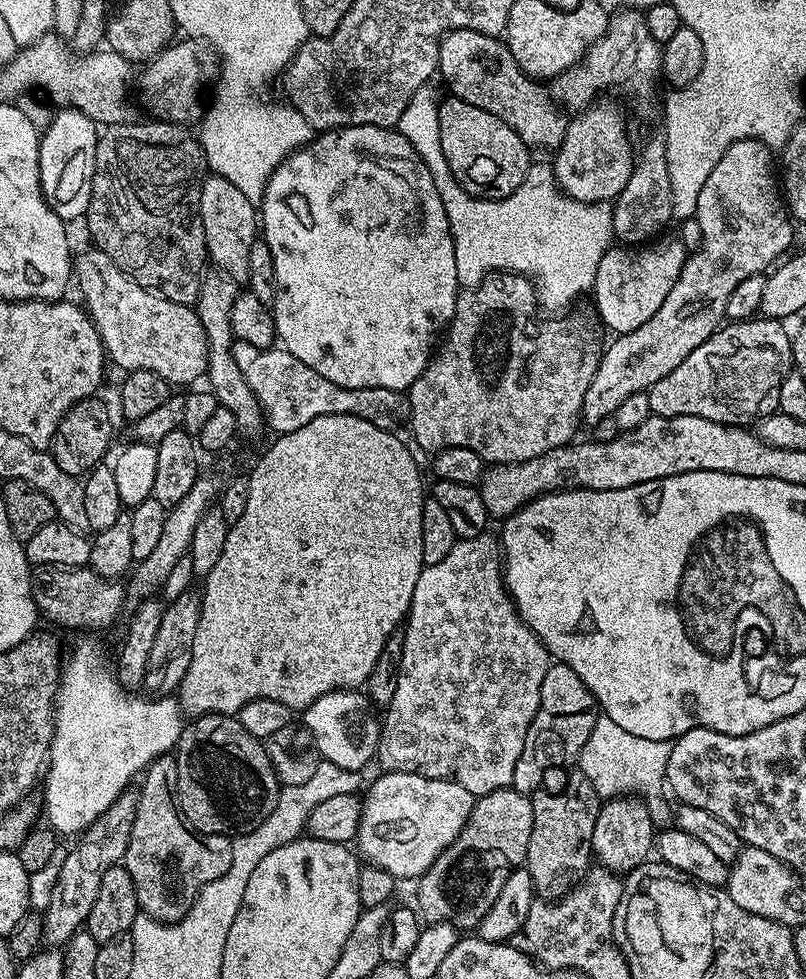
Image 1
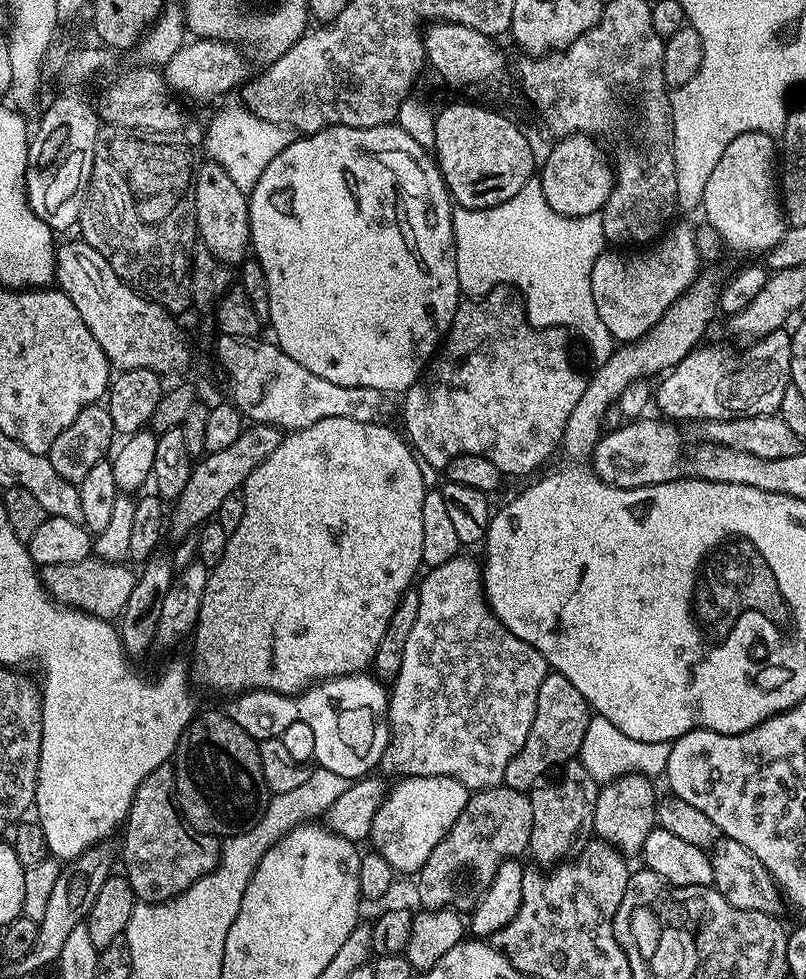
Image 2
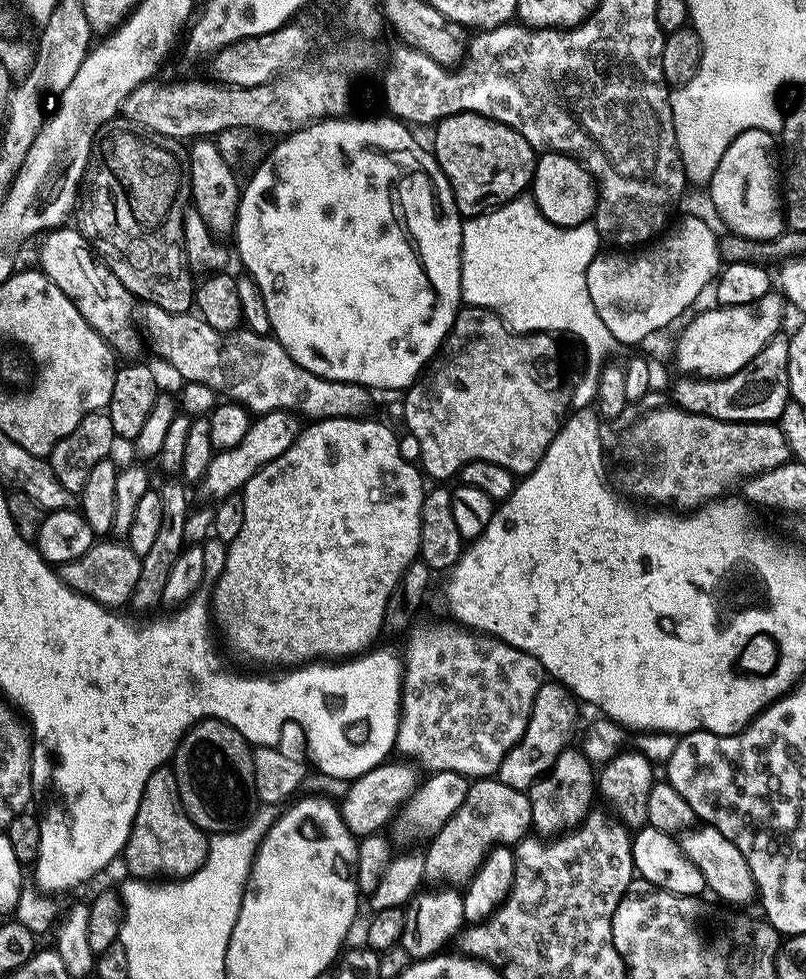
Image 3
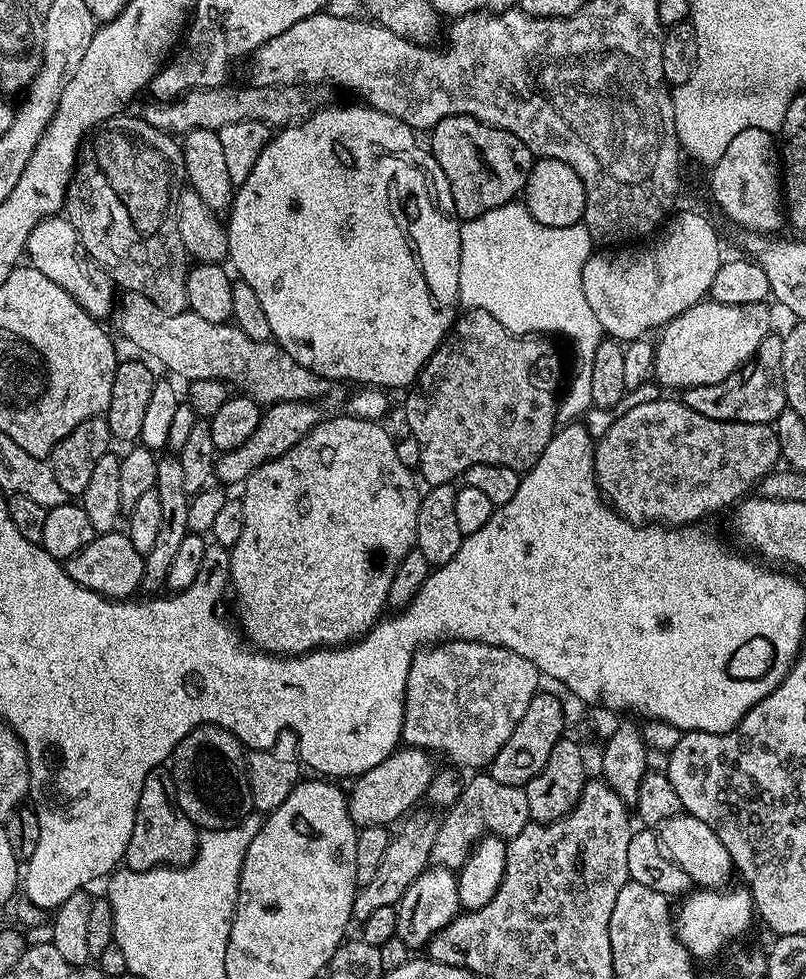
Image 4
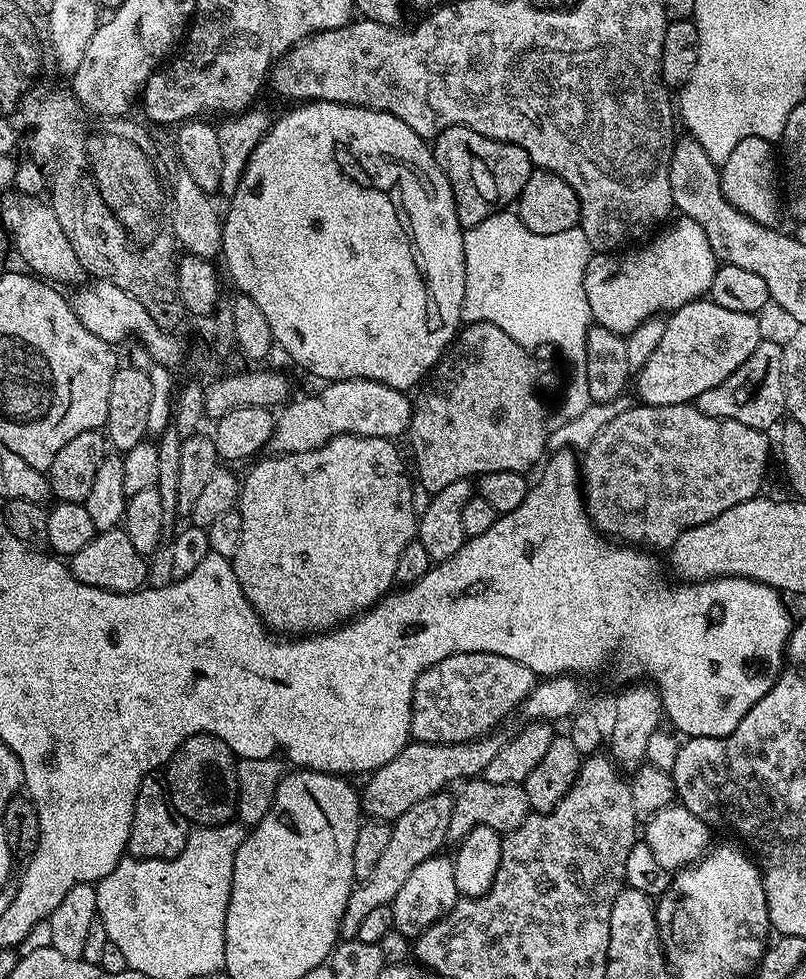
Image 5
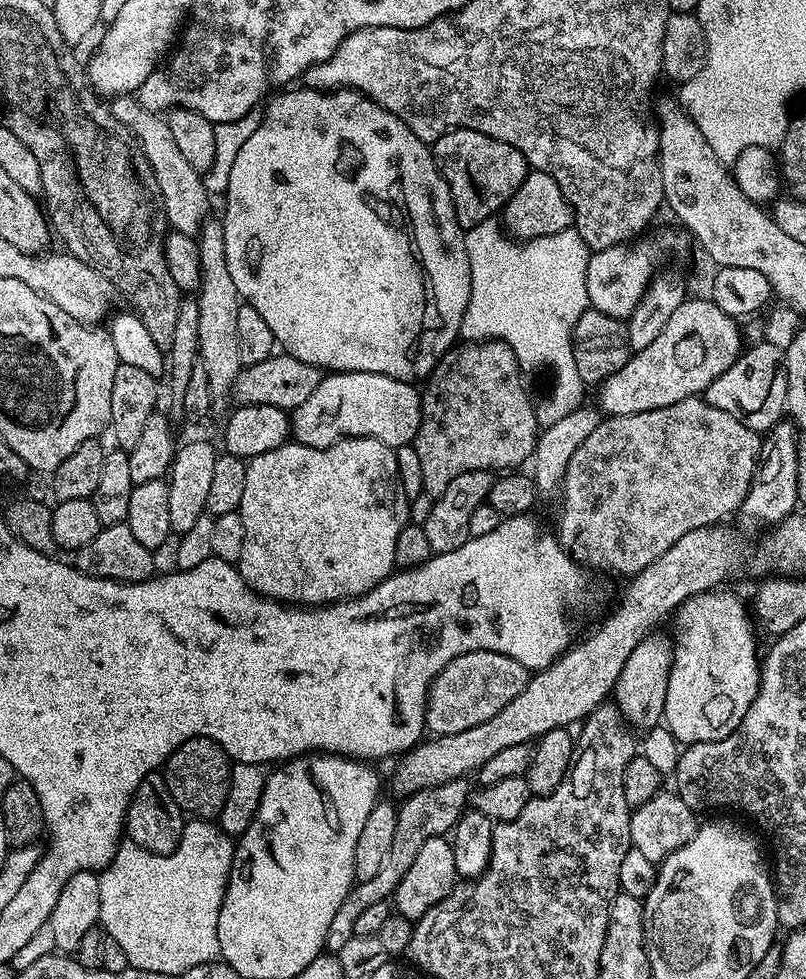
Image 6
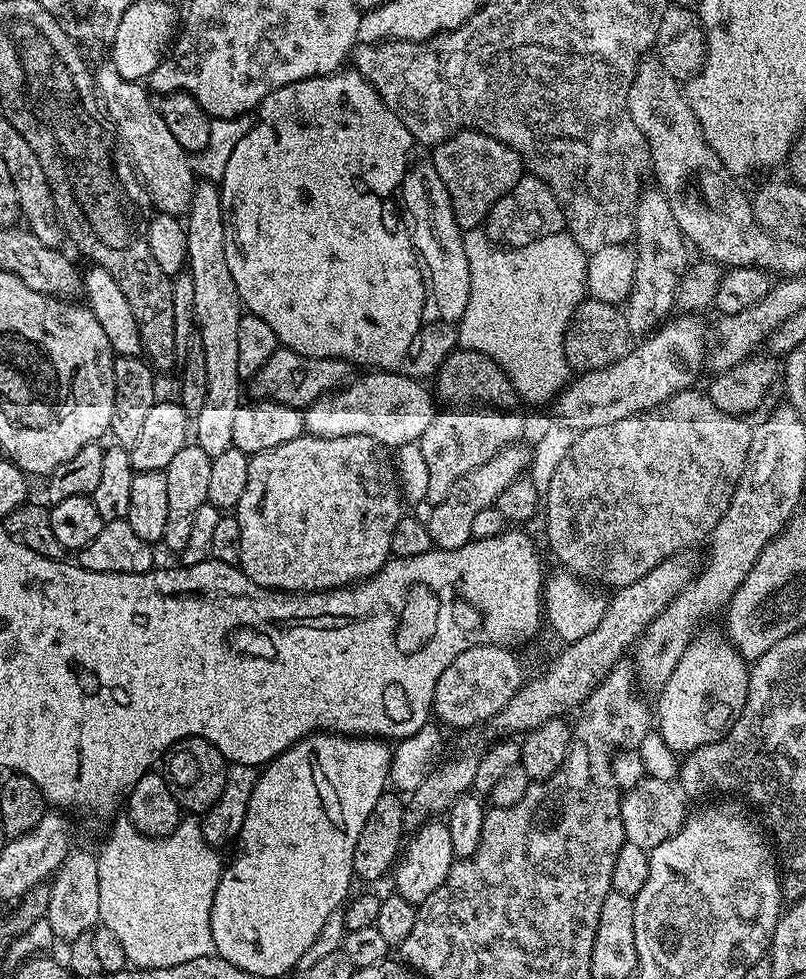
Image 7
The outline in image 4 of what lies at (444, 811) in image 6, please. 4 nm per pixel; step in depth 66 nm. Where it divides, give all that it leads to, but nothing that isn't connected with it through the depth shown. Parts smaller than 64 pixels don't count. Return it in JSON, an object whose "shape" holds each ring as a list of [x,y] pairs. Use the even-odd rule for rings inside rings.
{"shape":[[[413,811],[403,817],[395,829],[394,835],[389,839],[386,846],[386,854],[382,857],[382,863],[378,866],[378,871],[370,882],[363,885],[357,891],[352,907],[352,920],[363,922],[374,914],[374,910],[379,910],[381,906],[395,906],[400,903],[402,894],[424,873],[425,868],[429,867],[432,858],[432,847],[434,846],[434,834],[438,834],[439,819],[428,812]]]}

